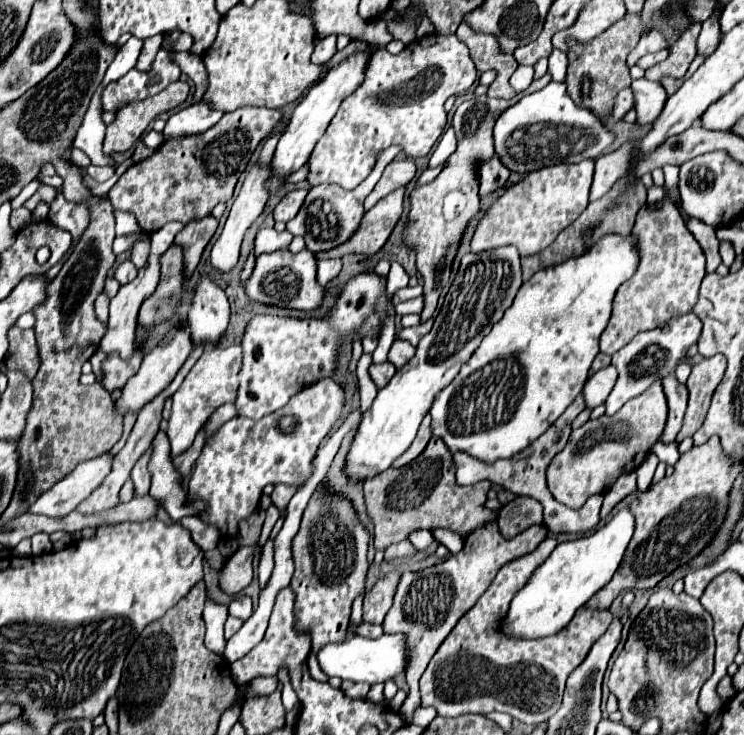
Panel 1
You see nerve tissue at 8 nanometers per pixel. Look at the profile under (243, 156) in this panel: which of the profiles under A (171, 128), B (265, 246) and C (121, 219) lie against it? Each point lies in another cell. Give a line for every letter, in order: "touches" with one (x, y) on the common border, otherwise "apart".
A: touches (195, 134)
B: apart
C: touches (134, 217)

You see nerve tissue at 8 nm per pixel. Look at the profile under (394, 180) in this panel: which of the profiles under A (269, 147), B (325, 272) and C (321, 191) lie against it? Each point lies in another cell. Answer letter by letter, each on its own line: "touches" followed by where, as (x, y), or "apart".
A: apart
B: apart
C: touches (378, 181)

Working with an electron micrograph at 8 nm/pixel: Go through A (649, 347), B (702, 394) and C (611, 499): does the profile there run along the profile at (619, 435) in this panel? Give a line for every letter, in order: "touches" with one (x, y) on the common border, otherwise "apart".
A: touches (638, 395)
B: touches (684, 411)
C: touches (617, 479)

